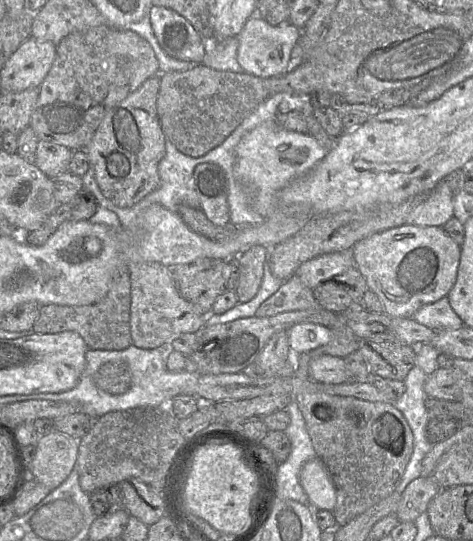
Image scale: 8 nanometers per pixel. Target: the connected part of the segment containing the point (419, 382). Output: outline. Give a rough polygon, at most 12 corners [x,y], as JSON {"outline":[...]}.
{"outline":[[416,364],[405,378],[401,398],[390,403],[413,433],[413,454],[395,489],[401,495],[421,477],[432,447],[425,435],[427,377]]}

